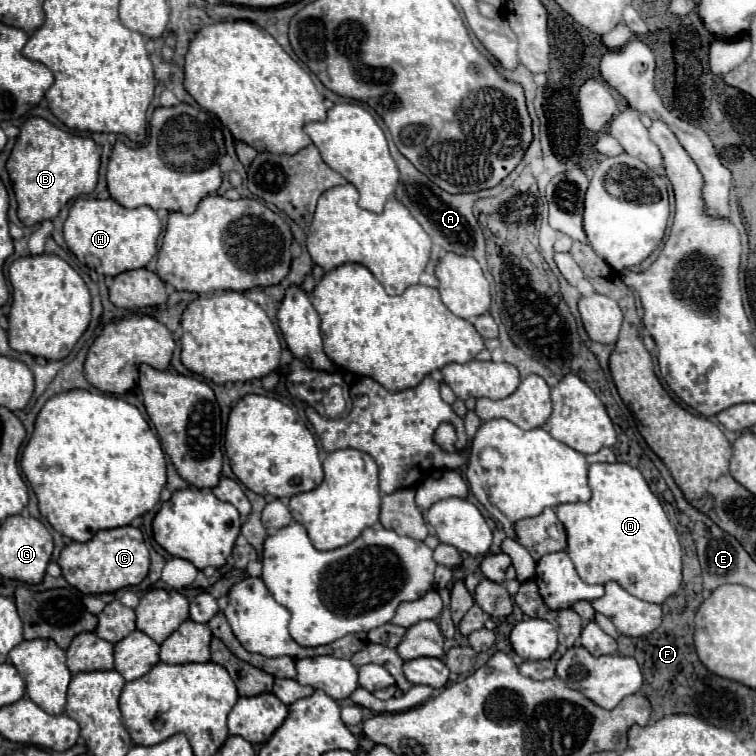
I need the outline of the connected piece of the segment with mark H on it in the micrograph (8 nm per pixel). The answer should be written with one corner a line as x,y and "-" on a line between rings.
78,198
72,208
70,214
64,222
64,238
68,248
76,254
76,258
84,264
90,264
98,274
104,276
116,276
120,272
132,270
132,268
144,268
152,256
158,252
158,236
160,236
160,220
156,216
156,212
150,206
140,206
140,208
124,208
120,206
114,198
108,200
98,200
98,198

